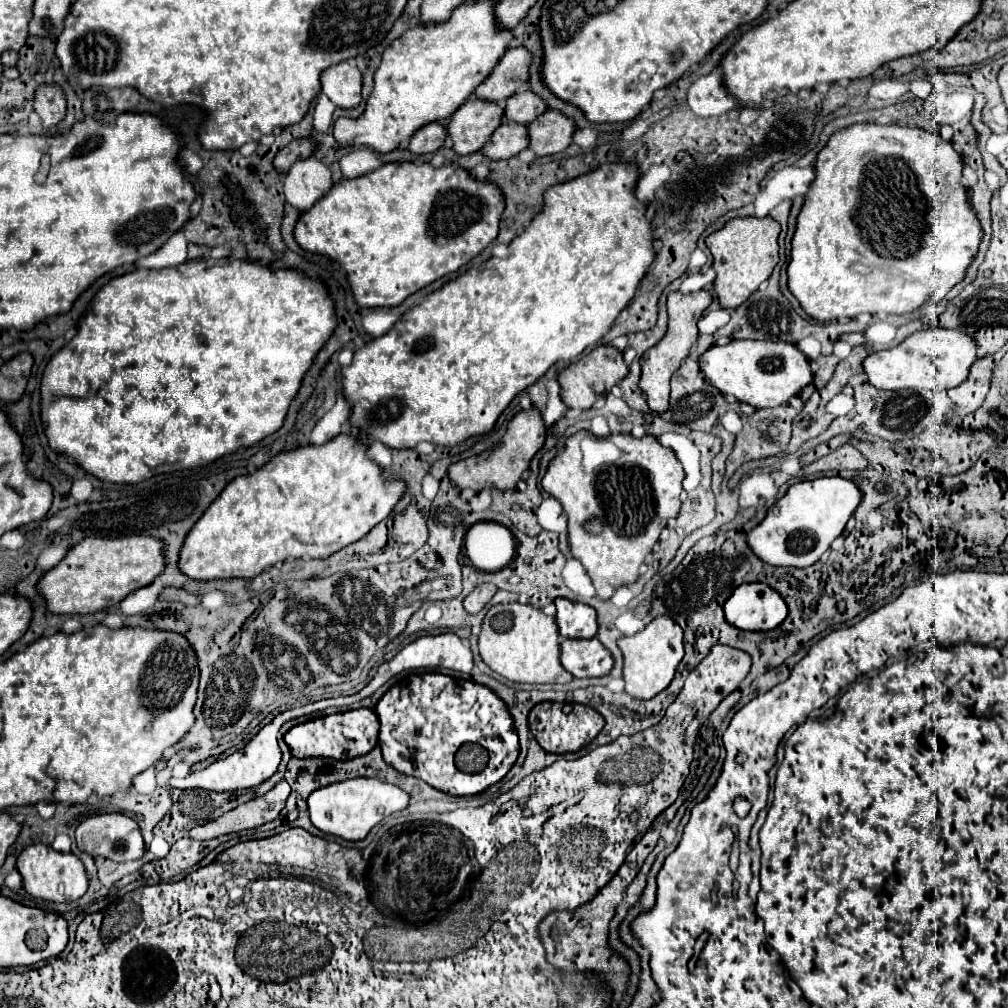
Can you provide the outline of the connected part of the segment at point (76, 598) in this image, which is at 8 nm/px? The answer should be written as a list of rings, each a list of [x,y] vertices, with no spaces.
[[[84,538],[38,580],[36,588],[52,614],[90,614],[116,608],[130,592],[148,586],[160,570],[164,570],[164,558],[160,558],[160,542],[156,538]]]

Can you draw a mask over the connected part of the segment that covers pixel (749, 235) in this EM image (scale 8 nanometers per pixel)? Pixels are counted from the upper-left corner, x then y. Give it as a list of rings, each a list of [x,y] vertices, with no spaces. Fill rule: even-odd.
[[[734,218],[718,232],[706,238],[706,246],[712,254],[712,268],[716,272],[714,290],[722,308],[736,308],[744,304],[758,286],[770,278],[774,266],[778,264],[778,234],[780,224],[772,218]]]

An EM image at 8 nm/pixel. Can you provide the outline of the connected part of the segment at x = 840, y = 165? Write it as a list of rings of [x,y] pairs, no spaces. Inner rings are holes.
[[[864,122],[864,124],[850,124],[842,128],[840,132],[834,132],[826,146],[818,152],[816,162],[814,162],[814,172],[816,178],[810,184],[808,194],[804,196],[804,206],[798,214],[798,224],[796,232],[792,236],[792,254],[790,254],[790,264],[788,264],[788,288],[800,302],[802,310],[814,318],[814,320],[832,320],[832,318],[854,318],[862,312],[868,314],[908,314],[922,304],[930,300],[932,294],[940,294],[940,300],[952,290],[954,284],[958,284],[964,278],[966,268],[974,260],[980,240],[982,240],[982,228],[980,222],[974,214],[974,210],[968,204],[968,194],[962,184],[958,184],[962,176],[962,158],[960,154],[952,148],[950,142],[942,140],[940,134],[928,132],[924,128],[910,128],[910,126],[898,126],[898,124],[874,124],[874,122]],[[860,264],[860,272],[854,272],[850,266]]]

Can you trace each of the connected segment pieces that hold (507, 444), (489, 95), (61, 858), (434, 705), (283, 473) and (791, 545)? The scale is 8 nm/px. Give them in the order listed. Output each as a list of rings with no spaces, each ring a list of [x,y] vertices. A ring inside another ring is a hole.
[[[536,408],[518,412],[510,422],[508,422],[508,430],[502,438],[502,442],[492,448],[486,450],[478,456],[454,462],[448,468],[448,478],[458,486],[458,488],[470,488],[474,492],[480,492],[484,488],[498,488],[498,490],[512,490],[516,486],[516,482],[522,478],[522,472],[528,470],[530,460],[534,458],[534,454],[542,448],[546,440],[546,426],[542,422],[542,416]]]
[[[524,46],[506,50],[506,54],[498,60],[494,70],[474,90],[474,94],[482,100],[504,104],[520,88],[526,88],[530,60],[532,60],[532,56]]]
[[[32,844],[24,848],[16,862],[18,872],[22,874],[24,890],[34,896],[48,902],[74,902],[82,898],[88,890],[88,878],[84,864],[74,854],[62,854],[46,844]]]
[[[438,672],[412,674],[406,686],[392,686],[374,708],[380,720],[378,746],[386,764],[402,774],[408,774],[408,750],[416,750],[416,768],[412,776],[422,778],[432,788],[468,796],[480,794],[488,786],[506,776],[518,758],[518,734],[514,730],[508,708],[492,690],[472,680],[460,680]],[[465,743],[482,744],[488,750],[488,766],[482,774],[460,774],[452,762],[452,754]]]
[[[338,434],[336,438],[328,440],[322,446],[304,446],[298,450],[290,450],[290,452],[280,452],[278,456],[274,456],[266,466],[262,466],[260,470],[256,470],[254,474],[246,474],[246,476],[238,476],[234,478],[226,490],[220,492],[220,496],[208,506],[208,510],[200,516],[200,520],[190,528],[190,532],[184,538],[184,544],[180,548],[180,560],[178,560],[178,568],[184,576],[188,576],[190,580],[216,580],[216,578],[254,578],[260,572],[264,572],[264,568],[274,566],[276,562],[284,562],[288,558],[328,558],[330,554],[342,550],[344,546],[360,540],[362,536],[366,536],[380,520],[384,520],[392,508],[396,506],[396,502],[402,498],[402,490],[404,490],[404,482],[398,480],[384,480],[382,478],[382,468],[378,464],[374,464],[368,456],[366,456],[366,446],[362,446],[354,436],[346,436],[346,434]]]
[[[844,478],[798,482],[790,486],[788,492],[772,504],[764,520],[746,534],[746,544],[762,562],[770,566],[812,566],[830,548],[832,540],[842,534],[850,514],[860,504],[860,498],[862,492]]]

